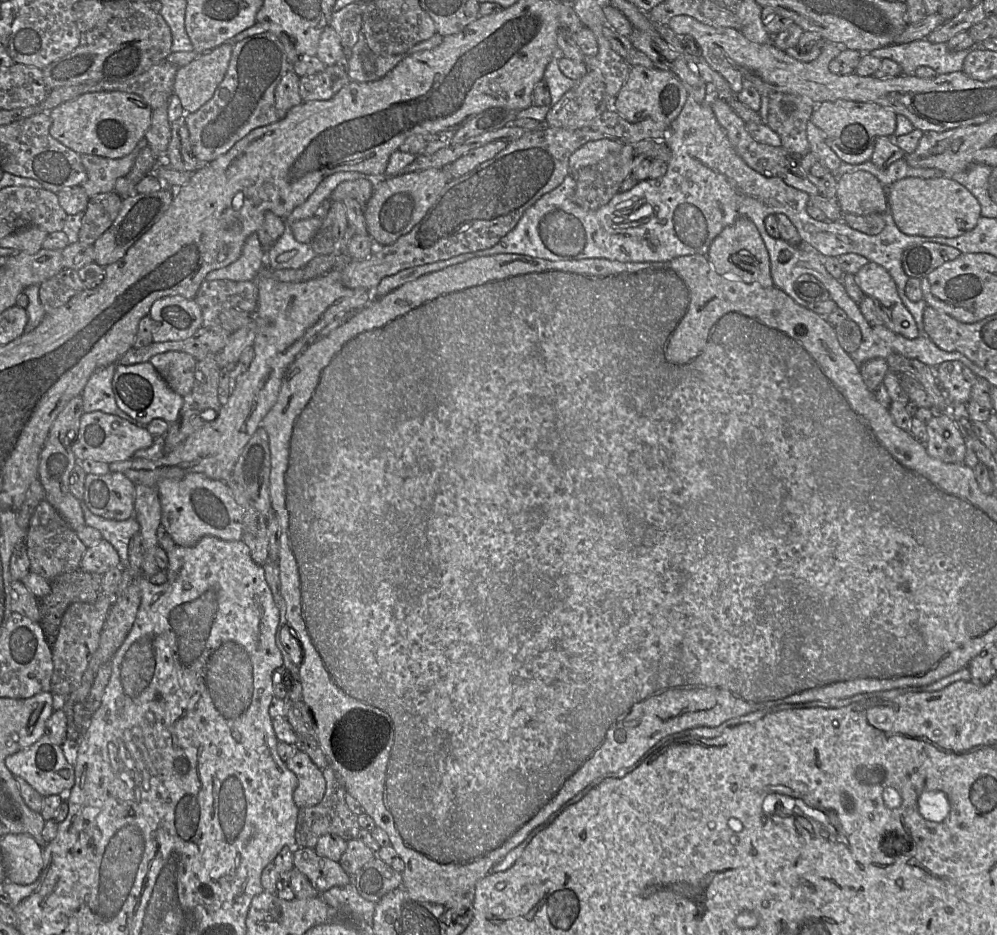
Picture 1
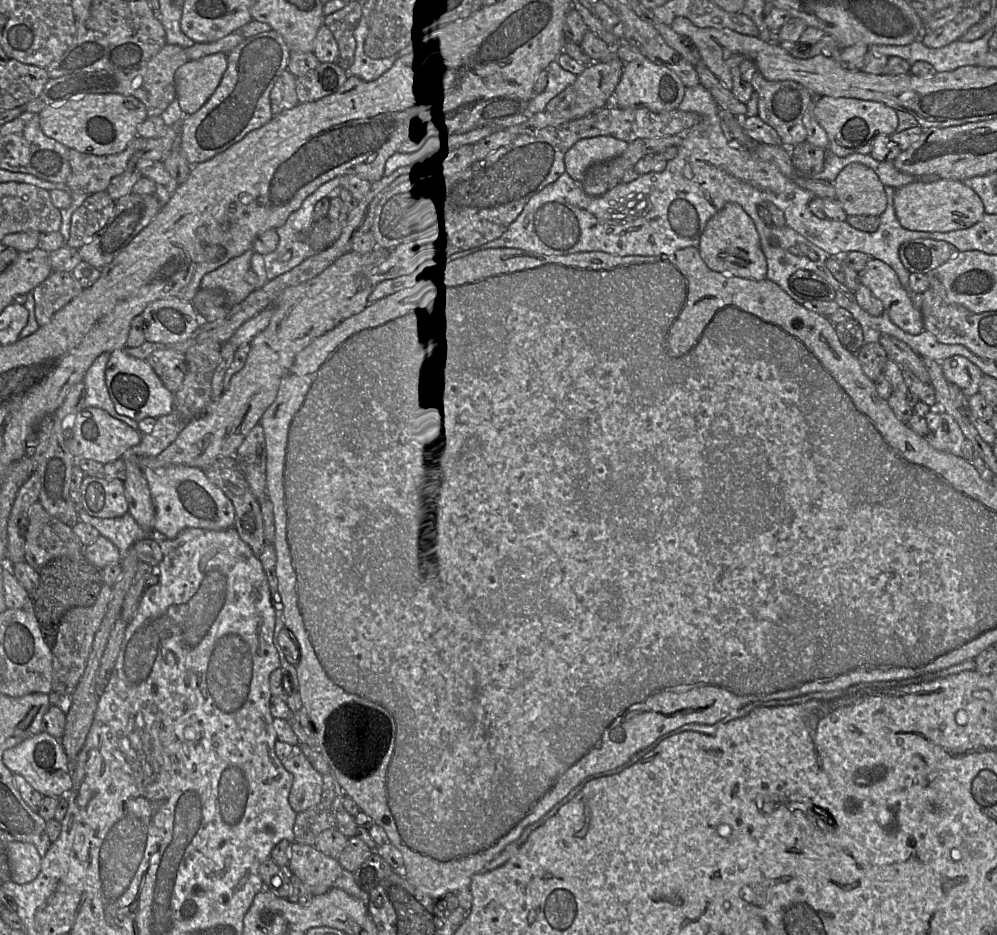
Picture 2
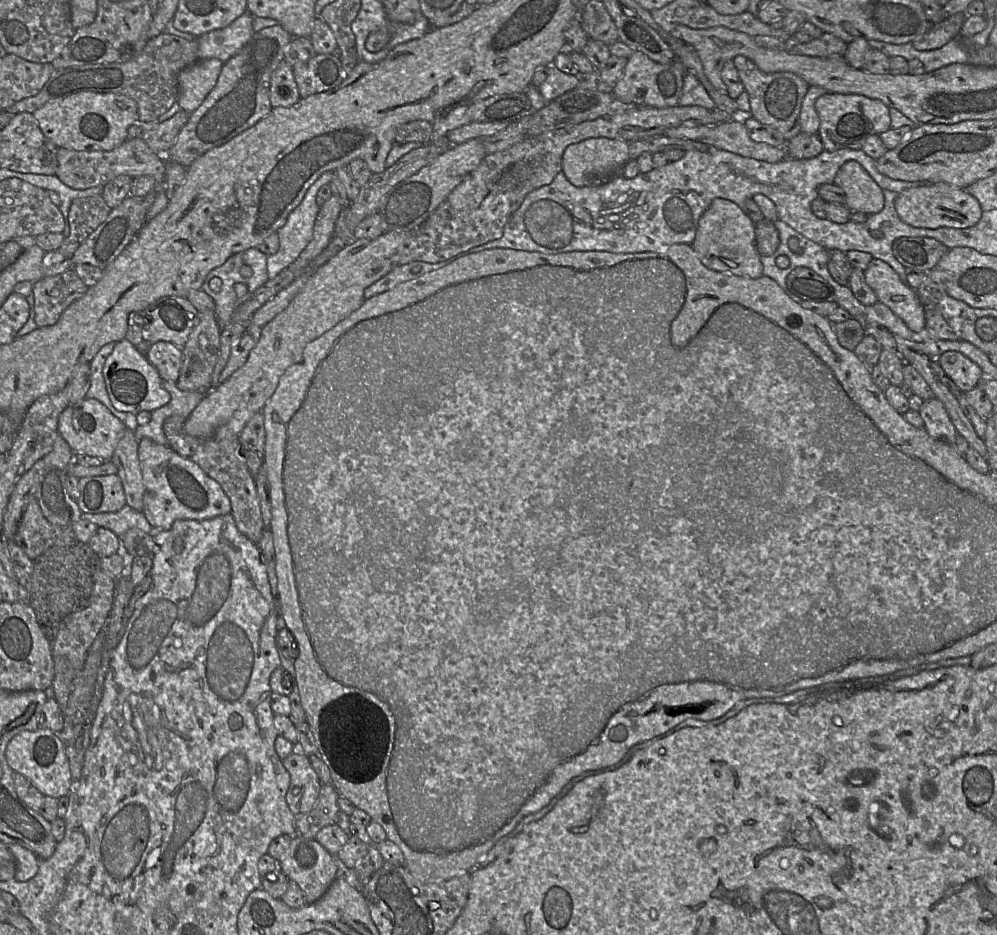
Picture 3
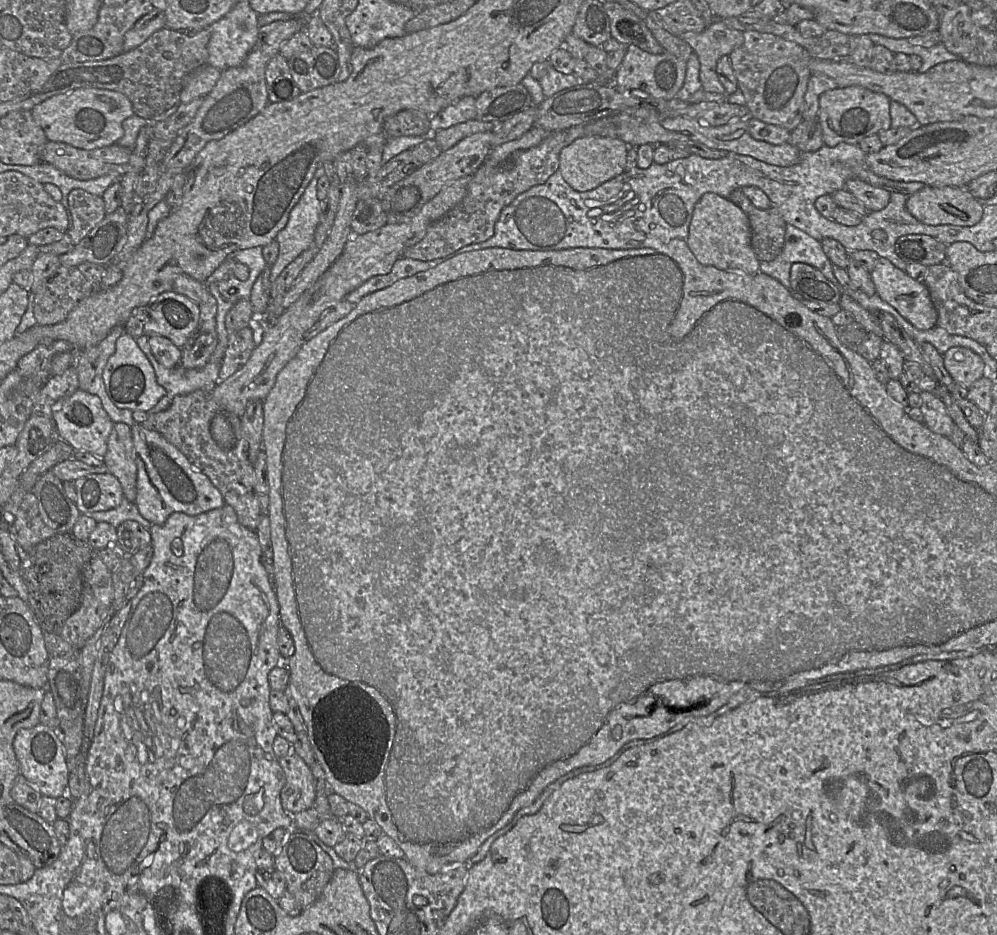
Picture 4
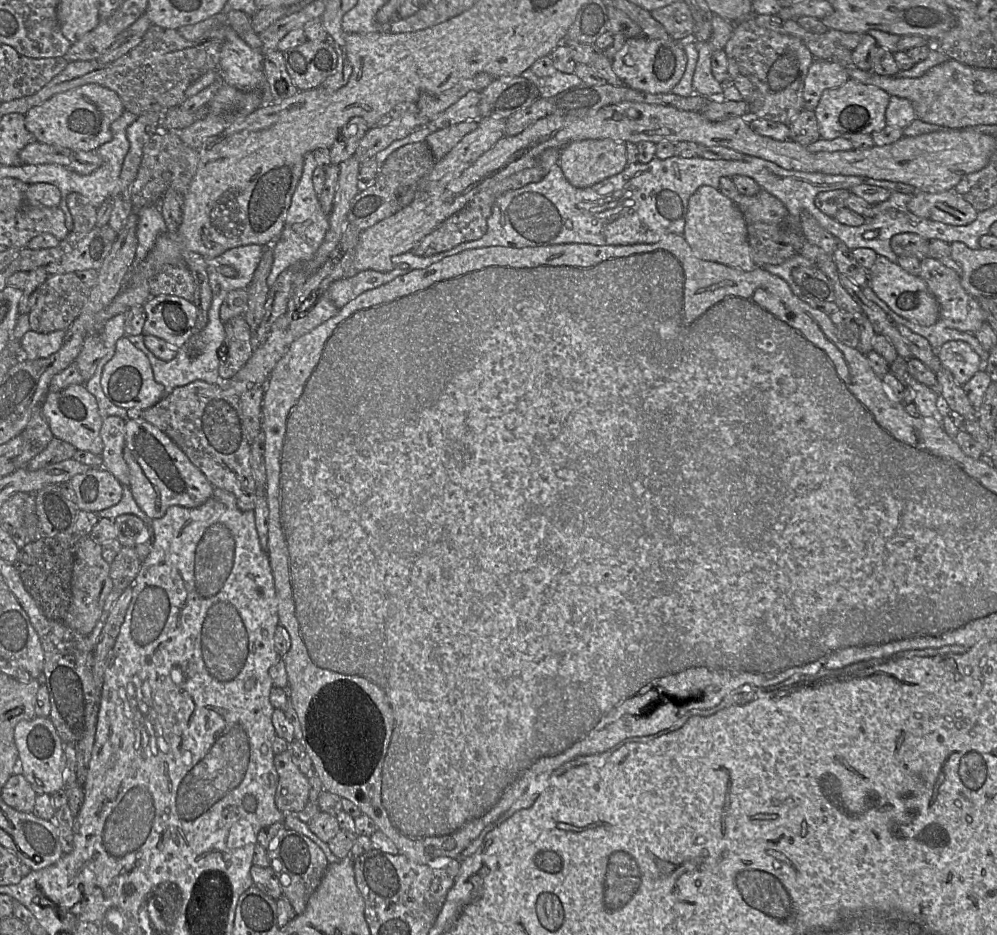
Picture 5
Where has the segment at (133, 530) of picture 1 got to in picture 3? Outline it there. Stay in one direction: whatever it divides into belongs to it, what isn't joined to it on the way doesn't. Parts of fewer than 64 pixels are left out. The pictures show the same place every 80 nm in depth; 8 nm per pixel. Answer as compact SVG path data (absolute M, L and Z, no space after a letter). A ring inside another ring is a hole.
M125 505L117 512L81 514L81 519L88 520L97 527L106 528L119 538L132 528L138 528L145 533L150 533L152 525L147 521L142 512L136 511L129 505Z

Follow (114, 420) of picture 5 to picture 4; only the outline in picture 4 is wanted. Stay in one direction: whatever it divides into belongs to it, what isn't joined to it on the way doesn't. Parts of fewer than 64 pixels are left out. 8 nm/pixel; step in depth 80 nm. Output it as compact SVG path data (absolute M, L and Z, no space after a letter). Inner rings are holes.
M114 423L108 438L107 452L103 464L108 473L120 482L124 497L135 502L137 466L131 427L125 423Z

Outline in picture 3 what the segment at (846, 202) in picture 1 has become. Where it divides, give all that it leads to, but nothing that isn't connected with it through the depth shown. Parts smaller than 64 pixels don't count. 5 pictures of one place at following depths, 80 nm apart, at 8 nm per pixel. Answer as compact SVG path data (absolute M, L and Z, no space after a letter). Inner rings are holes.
M848 161L839 169L834 184L845 193L844 206L851 212L871 215L885 207L883 189L856 161Z

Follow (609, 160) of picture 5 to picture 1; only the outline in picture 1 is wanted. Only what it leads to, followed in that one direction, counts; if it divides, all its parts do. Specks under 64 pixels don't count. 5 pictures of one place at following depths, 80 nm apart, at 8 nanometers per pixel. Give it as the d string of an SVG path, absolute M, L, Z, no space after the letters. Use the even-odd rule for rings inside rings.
M611 139L589 141L578 148L569 158L569 174L579 169L596 164L606 157L616 154L623 148L623 144Z

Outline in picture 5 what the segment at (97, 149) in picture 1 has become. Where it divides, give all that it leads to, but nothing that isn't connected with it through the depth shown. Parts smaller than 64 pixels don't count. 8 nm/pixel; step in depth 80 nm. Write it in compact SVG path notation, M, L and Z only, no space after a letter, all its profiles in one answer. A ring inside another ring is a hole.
M85 84L58 93L42 104L31 108L25 115L25 126L38 142L73 150L96 150L112 139L111 124L125 110L114 91L99 84Z

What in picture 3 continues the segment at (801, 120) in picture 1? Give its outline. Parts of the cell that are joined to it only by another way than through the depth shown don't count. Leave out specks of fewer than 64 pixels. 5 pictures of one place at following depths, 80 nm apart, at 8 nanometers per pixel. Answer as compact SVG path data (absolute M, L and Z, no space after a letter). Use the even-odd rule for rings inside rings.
M742 55L734 57L732 61L748 93L752 117L775 128L786 141L799 134L802 131L800 112L809 88L808 83L791 72L764 73L751 60Z

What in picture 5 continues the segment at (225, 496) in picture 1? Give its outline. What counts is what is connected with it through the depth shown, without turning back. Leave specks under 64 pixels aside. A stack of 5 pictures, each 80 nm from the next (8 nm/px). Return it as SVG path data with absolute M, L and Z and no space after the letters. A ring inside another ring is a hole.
M145 420L125 422L123 457L130 473L129 489L138 507L151 519L162 518L171 506L195 508L204 504L214 487L161 430Z

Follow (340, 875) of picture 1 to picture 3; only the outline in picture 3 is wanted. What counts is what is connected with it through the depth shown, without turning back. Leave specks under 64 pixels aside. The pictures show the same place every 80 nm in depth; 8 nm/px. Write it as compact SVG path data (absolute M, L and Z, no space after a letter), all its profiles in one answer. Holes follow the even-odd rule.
M293 836L279 869L303 891L306 904L319 900L337 878L331 854L315 839Z

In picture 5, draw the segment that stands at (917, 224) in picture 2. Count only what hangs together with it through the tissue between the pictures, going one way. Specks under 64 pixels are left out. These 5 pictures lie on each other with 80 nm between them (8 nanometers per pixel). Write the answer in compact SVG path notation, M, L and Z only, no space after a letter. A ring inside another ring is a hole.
M954 188L938 193L918 191L912 195L908 208L921 218L955 226L970 224L978 216L978 211Z

